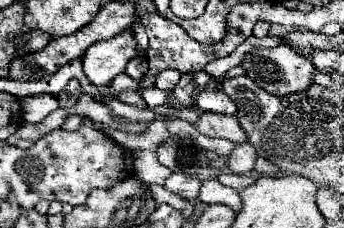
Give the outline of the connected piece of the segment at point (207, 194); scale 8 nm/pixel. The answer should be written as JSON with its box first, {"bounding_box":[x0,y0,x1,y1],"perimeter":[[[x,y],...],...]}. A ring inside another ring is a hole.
{"bounding_box":[200,180,242,210],"perimeter":[[[206,180],[202,184],[202,190],[200,190],[200,202],[206,202],[206,204],[214,204],[214,202],[220,202],[220,204],[226,204],[234,210],[242,208],[242,198],[240,194],[234,190],[234,188],[226,188],[222,186],[220,182],[216,180]]]}

